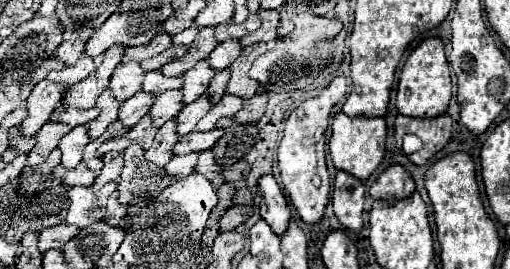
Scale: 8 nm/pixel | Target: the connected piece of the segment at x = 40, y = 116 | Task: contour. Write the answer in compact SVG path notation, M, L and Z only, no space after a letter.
M41 80L35 84L27 98L27 118L19 126L23 136L35 136L35 132L49 120L49 114L53 112L55 104L61 100L61 94L67 88L49 80Z

